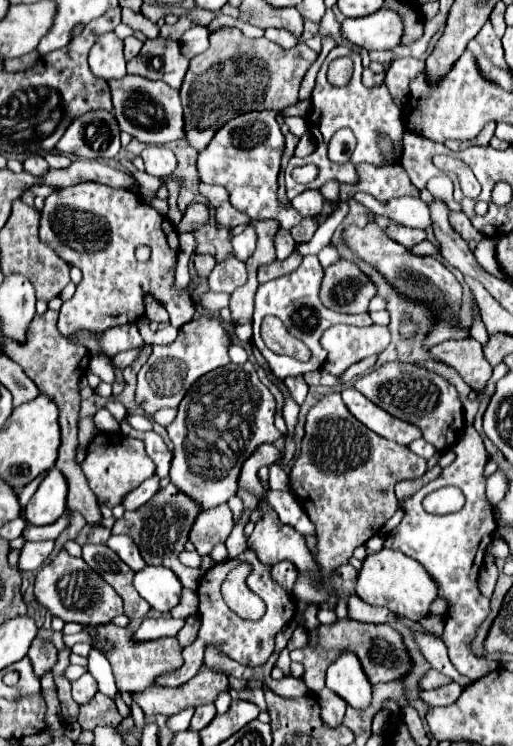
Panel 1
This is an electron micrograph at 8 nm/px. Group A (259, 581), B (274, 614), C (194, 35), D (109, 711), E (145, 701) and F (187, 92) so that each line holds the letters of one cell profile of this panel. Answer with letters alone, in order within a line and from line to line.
A B
C
D
E
F

